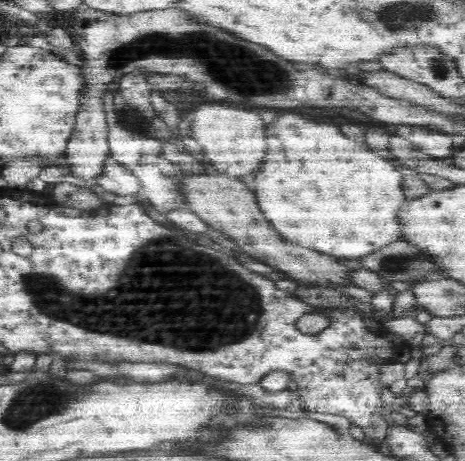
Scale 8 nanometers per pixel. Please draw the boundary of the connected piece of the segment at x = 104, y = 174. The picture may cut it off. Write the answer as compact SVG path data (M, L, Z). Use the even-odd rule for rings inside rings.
M112 156L104 158L102 162L102 172L98 176L97 184L103 190L120 196L140 195L141 186L132 168L116 162Z

